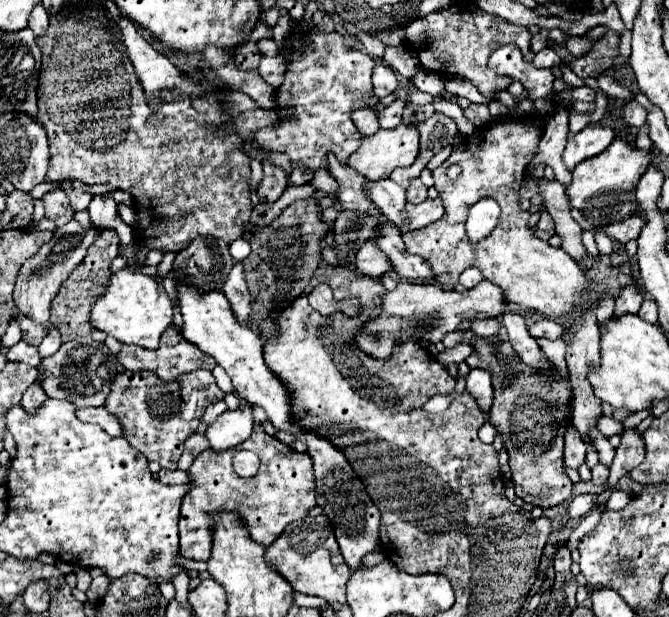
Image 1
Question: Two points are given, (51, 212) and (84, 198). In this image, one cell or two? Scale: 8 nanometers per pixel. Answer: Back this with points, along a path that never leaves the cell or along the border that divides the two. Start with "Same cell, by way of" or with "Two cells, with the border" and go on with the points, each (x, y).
Two cells, with the border (60, 186), (62, 188), (62, 191), (66, 192), (67, 198), (69, 199), (71, 208), (74, 210), (74, 213)

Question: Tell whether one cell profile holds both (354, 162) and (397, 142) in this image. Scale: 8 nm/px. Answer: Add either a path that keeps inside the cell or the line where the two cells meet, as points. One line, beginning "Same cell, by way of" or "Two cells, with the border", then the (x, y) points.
Same cell, by way of (380, 158)

